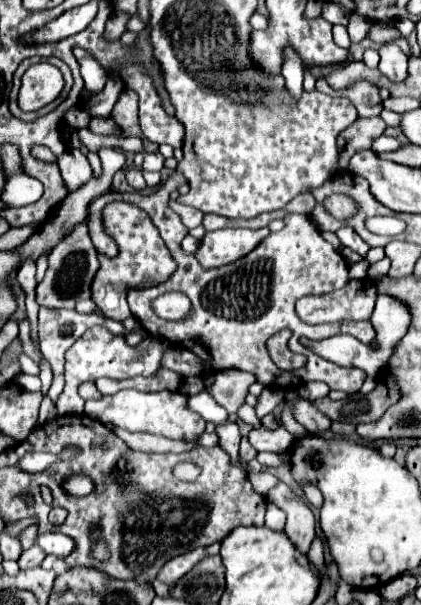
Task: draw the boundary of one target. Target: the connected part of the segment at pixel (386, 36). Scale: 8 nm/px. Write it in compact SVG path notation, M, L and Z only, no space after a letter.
M374 24L372 28L370 28L370 32L368 32L368 36L374 40L374 42L378 42L378 44L384 44L384 42L394 42L394 40L400 40L402 38L402 34L398 32L398 28L380 28L378 24Z

